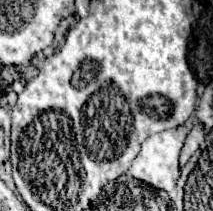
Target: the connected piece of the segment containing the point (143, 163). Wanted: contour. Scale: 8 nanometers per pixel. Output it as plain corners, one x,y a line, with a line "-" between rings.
186,127
166,129
154,133
142,143
140,153
132,161
128,175
152,185
154,189
166,189
168,183
178,179
178,155
186,139

